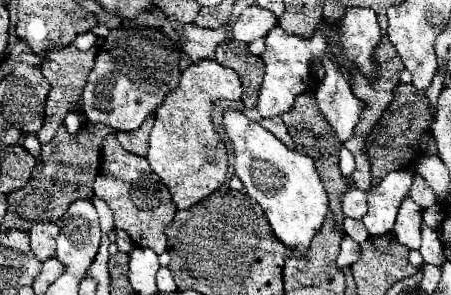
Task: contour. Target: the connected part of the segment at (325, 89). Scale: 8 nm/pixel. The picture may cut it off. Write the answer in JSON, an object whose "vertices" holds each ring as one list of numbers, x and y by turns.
{"vertices":[[331,64,325,66,325,78,317,86,315,100,319,112,337,132,339,140,347,142,355,134,355,126,367,104,351,92,351,84,339,76,339,70,331,68]]}

